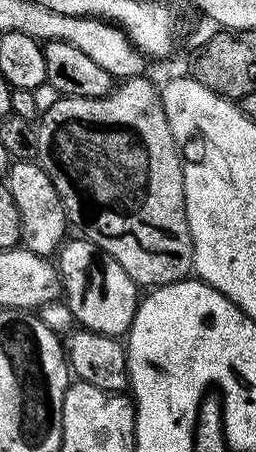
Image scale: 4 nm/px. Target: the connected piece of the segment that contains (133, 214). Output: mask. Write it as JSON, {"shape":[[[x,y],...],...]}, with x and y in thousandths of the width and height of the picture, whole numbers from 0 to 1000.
{"shape":[[[574,166],[492,173],[445,201],[410,215],[250,215],[230,212],[188,243],[160,250],[148,270],[156,343],[148,354],[191,387],[207,414],[246,451],[246,467],[266,491],[324,507],[320,522],[367,535],[371,549],[406,560],[438,580],[477,591],[543,635],[617,635],[656,631],[680,622],[719,619],[754,595],[754,553],[746,549],[746,513],[730,491],[730,469],[715,447],[715,350],[699,323],[684,316],[684,301],[660,281],[660,263],[637,243],[637,219],[613,188],[574,173]]]}

